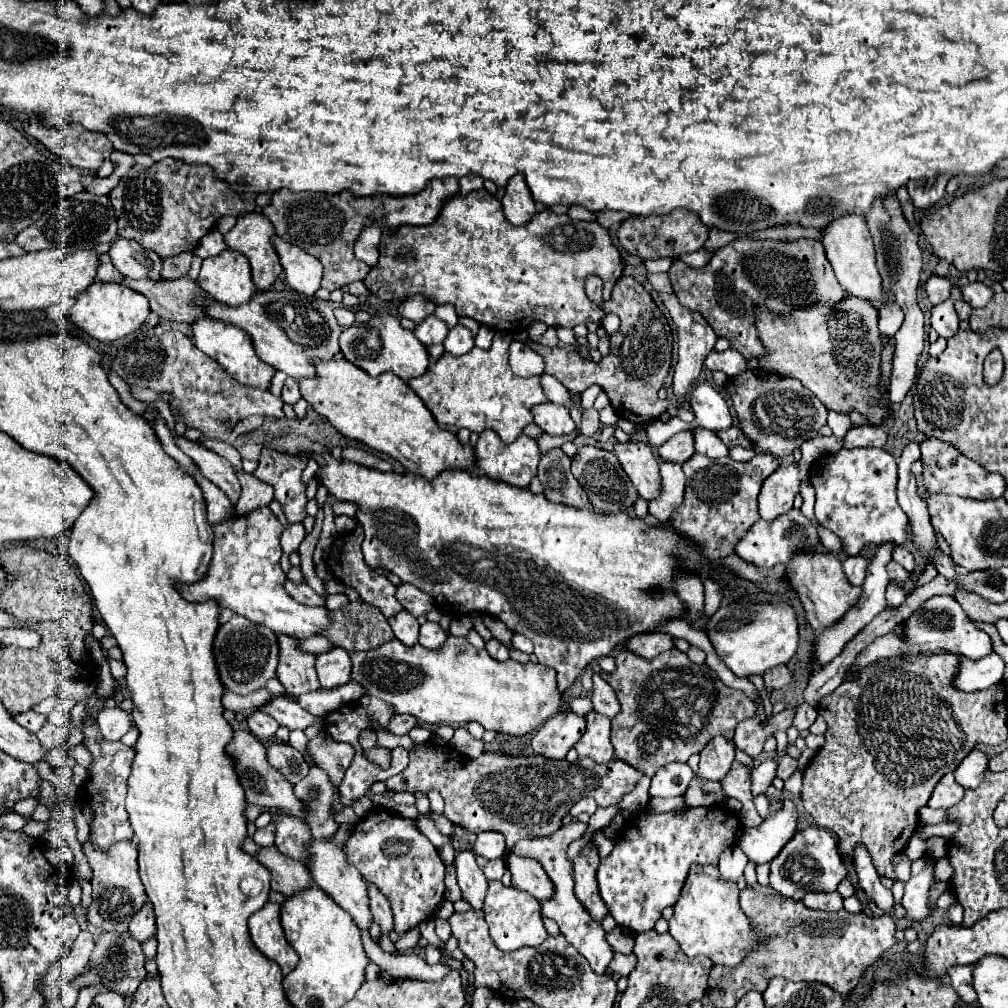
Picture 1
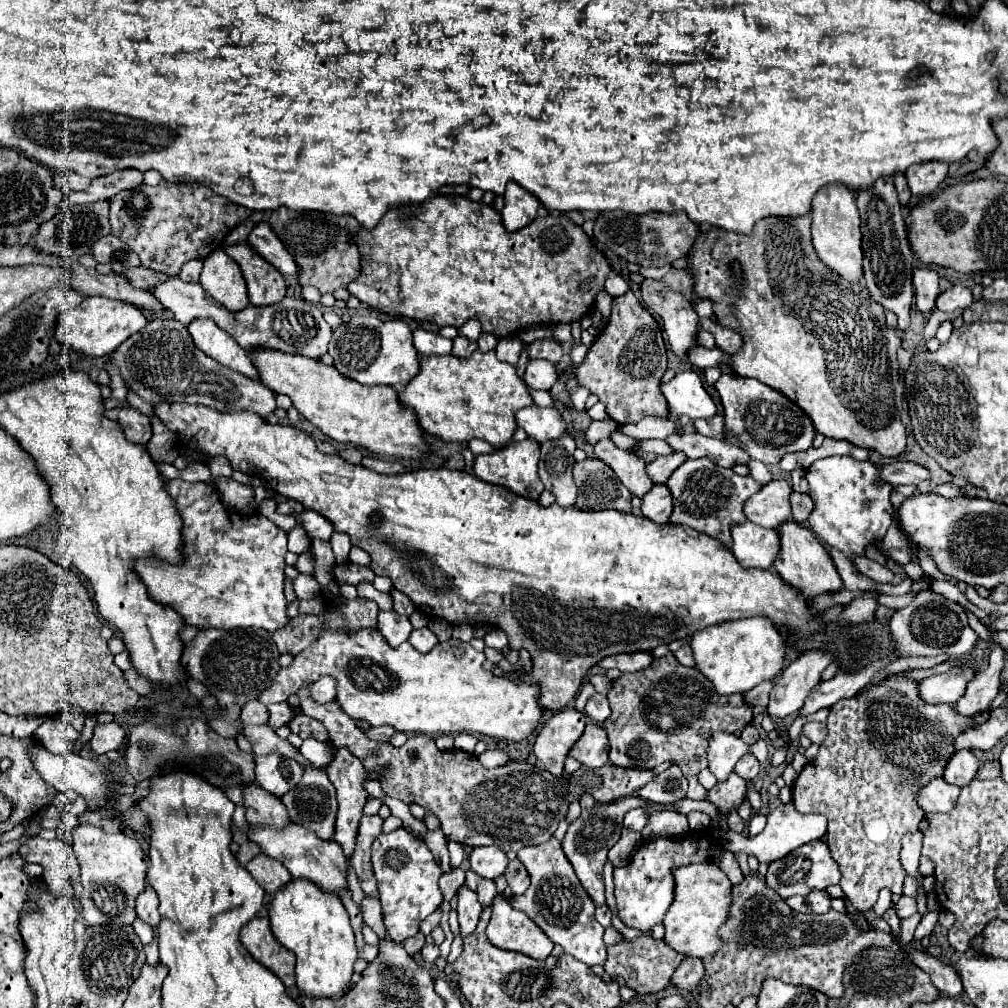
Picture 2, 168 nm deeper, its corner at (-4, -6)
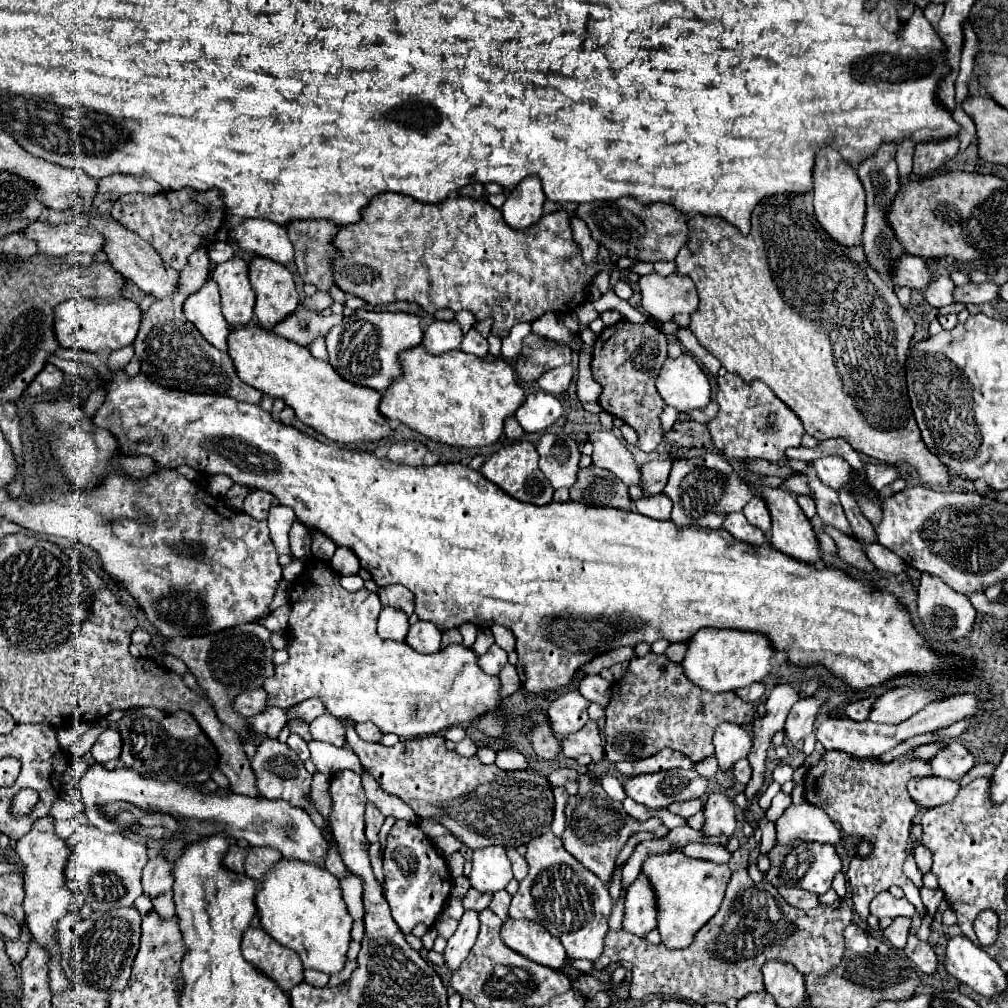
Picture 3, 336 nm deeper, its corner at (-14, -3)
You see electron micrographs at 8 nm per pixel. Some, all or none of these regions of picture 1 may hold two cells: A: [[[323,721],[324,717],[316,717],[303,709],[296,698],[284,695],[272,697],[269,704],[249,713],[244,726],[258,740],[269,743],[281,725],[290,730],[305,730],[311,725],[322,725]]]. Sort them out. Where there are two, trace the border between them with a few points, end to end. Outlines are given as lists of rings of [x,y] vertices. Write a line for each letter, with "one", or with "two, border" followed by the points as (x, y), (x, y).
A: two, border (258, 709), (266, 712), (279, 726)

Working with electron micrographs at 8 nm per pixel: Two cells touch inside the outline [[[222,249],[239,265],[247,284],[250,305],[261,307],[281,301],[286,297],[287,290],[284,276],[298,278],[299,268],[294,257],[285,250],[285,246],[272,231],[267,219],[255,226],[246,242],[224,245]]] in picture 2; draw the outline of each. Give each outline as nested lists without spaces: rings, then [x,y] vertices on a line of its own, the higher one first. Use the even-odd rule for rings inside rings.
[[[267,219],[255,226],[249,233],[246,243],[273,267],[276,267],[282,275],[298,278],[299,268],[294,257],[285,250],[285,246],[272,231]]]
[[[248,243],[224,245],[222,249],[239,265],[247,284],[250,305],[273,305],[286,297],[284,275]]]

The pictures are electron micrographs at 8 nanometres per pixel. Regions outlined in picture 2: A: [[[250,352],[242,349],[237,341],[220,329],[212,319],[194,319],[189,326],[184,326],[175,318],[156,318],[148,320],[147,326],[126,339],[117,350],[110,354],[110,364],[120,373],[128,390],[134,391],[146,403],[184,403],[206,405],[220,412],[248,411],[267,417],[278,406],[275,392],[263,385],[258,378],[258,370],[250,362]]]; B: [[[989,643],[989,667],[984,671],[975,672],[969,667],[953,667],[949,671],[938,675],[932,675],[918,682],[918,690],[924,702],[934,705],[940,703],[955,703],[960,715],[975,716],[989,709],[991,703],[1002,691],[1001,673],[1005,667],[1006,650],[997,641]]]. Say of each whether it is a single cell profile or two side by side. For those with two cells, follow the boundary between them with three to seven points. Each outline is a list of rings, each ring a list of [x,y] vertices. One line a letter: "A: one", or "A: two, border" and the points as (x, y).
A: two, border (186, 326), (192, 342), (207, 355), (233, 370), (237, 370), (250, 378), (258, 379)
B: two, border (976, 673), (966, 685), (964, 693), (954, 702)

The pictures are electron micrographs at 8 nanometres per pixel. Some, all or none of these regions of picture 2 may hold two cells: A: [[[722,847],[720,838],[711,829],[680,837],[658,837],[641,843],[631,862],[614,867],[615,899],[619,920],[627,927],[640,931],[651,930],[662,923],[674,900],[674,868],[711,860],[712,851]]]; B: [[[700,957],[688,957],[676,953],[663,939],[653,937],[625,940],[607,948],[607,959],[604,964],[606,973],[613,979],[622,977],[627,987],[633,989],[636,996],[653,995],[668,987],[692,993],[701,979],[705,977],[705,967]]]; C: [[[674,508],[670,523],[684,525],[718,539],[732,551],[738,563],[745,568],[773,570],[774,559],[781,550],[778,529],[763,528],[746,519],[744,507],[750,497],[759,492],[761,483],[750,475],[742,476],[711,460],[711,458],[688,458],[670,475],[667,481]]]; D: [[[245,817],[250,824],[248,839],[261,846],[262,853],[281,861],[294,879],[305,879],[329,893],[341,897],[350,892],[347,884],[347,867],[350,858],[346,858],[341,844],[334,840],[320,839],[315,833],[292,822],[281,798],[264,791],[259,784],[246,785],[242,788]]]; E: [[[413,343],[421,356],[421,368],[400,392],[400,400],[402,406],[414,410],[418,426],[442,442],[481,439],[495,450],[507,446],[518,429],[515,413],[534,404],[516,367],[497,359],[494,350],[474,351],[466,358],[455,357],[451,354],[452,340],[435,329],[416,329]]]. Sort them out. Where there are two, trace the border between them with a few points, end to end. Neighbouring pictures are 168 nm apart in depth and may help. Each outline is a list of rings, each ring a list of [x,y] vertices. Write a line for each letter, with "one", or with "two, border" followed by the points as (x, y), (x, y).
A: one
B: two, border (685, 956), (672, 972), (669, 979), (670, 985)
C: two, border (748, 520), (734, 524), (731, 527), (732, 550)
D: two, border (292, 822), (289, 822), (280, 829), (267, 825), (250, 826)
E: two, border (450, 354), (433, 354), (421, 357)

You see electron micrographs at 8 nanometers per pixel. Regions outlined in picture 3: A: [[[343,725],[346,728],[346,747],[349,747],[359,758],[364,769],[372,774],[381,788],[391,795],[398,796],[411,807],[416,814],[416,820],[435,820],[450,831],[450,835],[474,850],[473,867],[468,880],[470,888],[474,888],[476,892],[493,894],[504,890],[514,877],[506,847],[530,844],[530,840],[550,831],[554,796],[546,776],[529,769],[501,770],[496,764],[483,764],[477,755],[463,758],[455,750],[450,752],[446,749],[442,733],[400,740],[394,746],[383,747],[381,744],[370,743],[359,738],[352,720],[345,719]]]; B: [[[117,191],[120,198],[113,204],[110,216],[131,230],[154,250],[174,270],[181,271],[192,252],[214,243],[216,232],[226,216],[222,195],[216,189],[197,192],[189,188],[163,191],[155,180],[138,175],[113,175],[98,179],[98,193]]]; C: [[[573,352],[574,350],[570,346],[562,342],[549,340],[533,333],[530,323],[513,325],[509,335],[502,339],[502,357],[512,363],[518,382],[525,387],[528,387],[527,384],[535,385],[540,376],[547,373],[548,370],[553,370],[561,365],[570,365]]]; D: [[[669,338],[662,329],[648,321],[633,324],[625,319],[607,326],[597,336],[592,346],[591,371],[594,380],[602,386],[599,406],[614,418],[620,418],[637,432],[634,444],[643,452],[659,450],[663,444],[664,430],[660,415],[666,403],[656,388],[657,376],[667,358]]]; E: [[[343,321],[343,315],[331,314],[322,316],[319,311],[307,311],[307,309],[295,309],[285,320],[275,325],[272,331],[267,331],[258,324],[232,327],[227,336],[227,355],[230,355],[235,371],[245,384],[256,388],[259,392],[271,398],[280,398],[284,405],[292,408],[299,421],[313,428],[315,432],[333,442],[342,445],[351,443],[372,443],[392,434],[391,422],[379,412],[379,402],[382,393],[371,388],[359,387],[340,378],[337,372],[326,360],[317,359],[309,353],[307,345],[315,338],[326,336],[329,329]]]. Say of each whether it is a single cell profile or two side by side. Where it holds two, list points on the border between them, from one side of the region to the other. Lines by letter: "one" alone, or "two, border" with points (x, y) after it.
A: two, border (505, 847), (495, 844), (474, 850)
B: two, border (162, 191), (160, 190), (152, 194), (127, 192), (120, 195)
C: two, border (531, 331), (522, 339), (519, 352), (512, 362)
D: one
E: two, border (272, 330), (274, 333), (305, 347)

